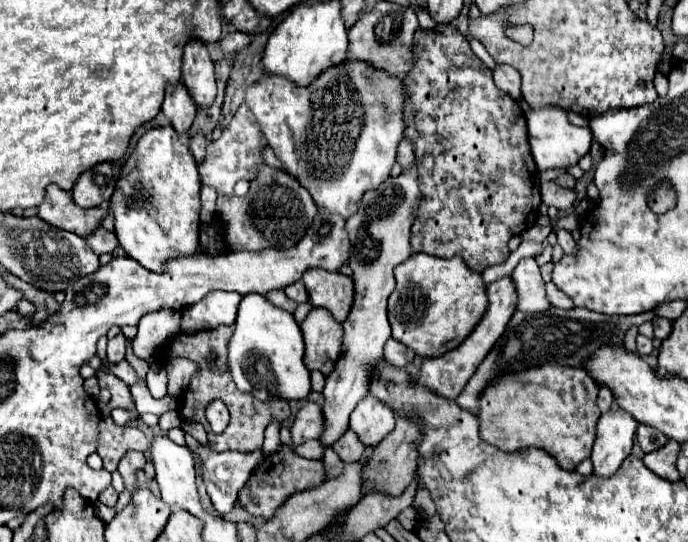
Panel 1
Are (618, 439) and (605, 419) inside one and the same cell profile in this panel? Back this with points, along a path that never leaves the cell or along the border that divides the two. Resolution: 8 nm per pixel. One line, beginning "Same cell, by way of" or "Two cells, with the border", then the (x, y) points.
Same cell, by way of (616, 439)

